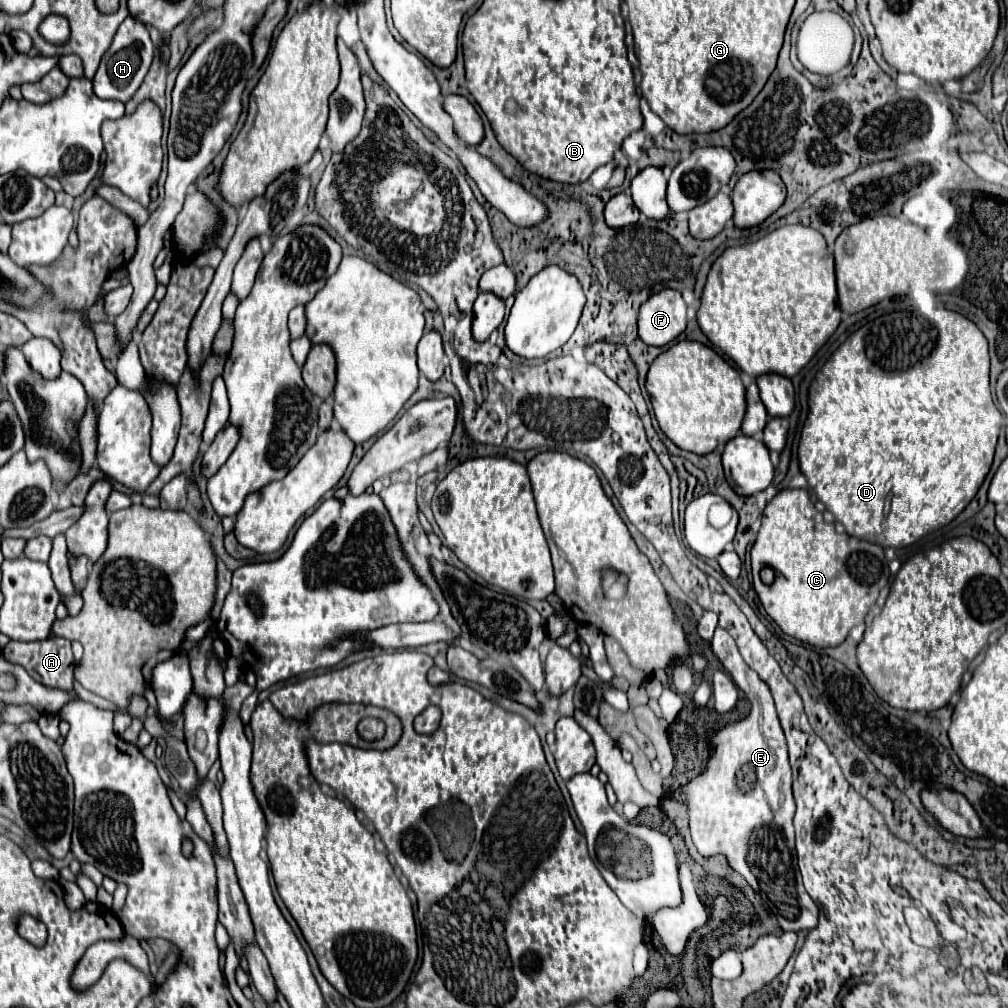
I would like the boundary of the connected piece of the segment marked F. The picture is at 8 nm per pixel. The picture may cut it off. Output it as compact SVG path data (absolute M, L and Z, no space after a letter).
M662 289L638 309L638 337L646 345L662 347L686 329L686 303L674 289Z

